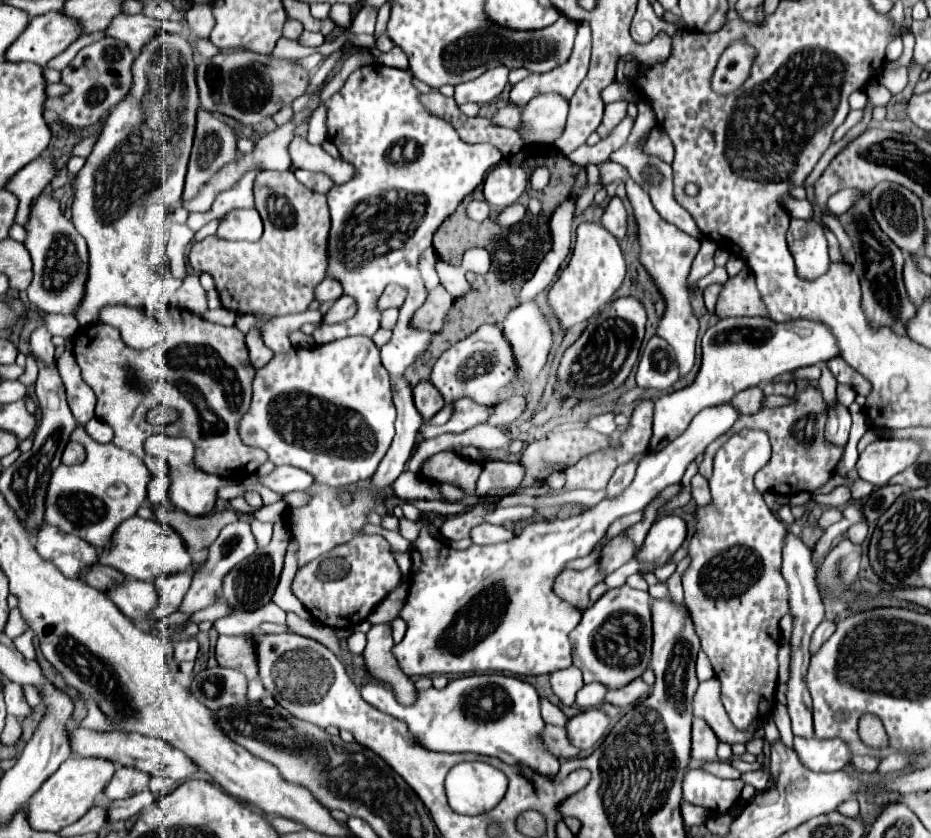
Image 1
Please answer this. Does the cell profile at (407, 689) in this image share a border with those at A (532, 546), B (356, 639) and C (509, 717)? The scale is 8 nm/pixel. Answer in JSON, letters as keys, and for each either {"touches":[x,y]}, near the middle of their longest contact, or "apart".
{"A":{"touches":[397,665]},"B":{"touches":[365,645]},"C":{"touches":[395,693]}}

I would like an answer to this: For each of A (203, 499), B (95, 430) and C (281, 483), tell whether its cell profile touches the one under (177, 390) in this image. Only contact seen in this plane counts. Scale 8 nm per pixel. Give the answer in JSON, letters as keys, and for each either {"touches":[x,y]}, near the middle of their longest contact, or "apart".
{"A":{"touches":[194,453]},"B":{"touches":[104,421]},"C":{"touches":[247,475]}}

